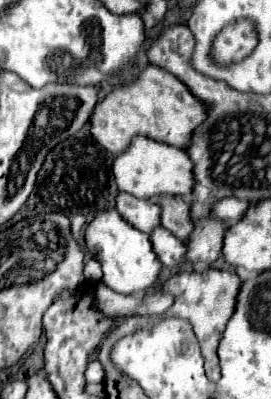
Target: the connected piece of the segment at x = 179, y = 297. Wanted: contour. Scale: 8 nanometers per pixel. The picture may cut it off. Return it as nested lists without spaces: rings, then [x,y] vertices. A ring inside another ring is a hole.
[[[206,270],[206,272],[180,272],[174,274],[164,286],[164,292],[170,292],[176,296],[174,306],[164,314],[164,316],[178,316],[186,318],[194,334],[200,342],[202,354],[206,358],[206,376],[208,380],[216,382],[221,377],[221,369],[216,356],[216,346],[220,342],[220,336],[226,328],[226,322],[232,316],[232,306],[236,300],[236,292],[240,288],[240,278],[234,272],[222,272],[222,270]]]

